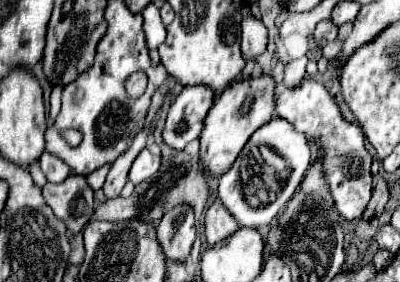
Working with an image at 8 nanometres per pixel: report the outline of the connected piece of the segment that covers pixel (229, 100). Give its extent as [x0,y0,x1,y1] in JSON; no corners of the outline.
[200,75,274,177]

